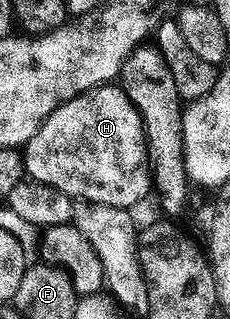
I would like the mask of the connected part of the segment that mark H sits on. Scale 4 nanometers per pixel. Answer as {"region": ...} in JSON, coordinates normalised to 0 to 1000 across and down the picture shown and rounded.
{"region":[[[478,260],[470,266],[422,266],[409,279],[383,279],[378,288],[352,292],[335,304],[317,304],[300,317],[265,320],[252,342],[235,342],[222,364],[200,373],[170,398],[170,411],[139,436],[100,458],[100,542],[130,567],[165,567],[204,586],[239,586],[257,599],[274,599],[309,621],[335,630],[391,630],[396,636],[448,636],[483,649],[517,649],[522,655],[574,658],[578,643],[596,643],[630,614],[657,605],[657,533],[648,524],[648,476],[630,458],[630,414],[622,411],[622,386],[613,364],[591,335],[570,323],[570,310],[548,298],[522,263]]]}

